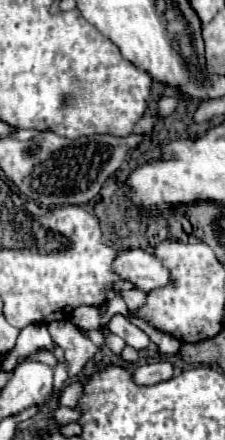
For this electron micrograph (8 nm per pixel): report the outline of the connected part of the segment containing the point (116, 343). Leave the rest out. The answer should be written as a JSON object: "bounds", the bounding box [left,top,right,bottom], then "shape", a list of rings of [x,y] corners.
{"bounds":[100,326,126,355],"shape":[[[107,326],[100,328],[100,332],[106,337],[106,346],[115,354],[121,355],[121,352],[126,345],[124,340],[111,333]]]}

